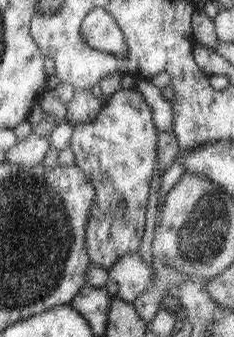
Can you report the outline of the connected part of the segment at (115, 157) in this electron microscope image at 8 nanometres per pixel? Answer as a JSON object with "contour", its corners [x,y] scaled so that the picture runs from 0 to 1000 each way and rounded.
{"contour":[[[564,258],[509,264],[479,279],[440,318],[423,347],[376,368],[312,371],[299,442],[321,460],[321,490],[342,493],[393,546],[410,552],[410,596],[393,614],[380,674],[368,685],[368,730],[393,780],[479,795],[530,757],[581,751],[607,727],[607,703],[624,685],[624,626],[650,567],[650,519],[679,481],[679,377],[662,371],[658,329],[615,282]]]}

